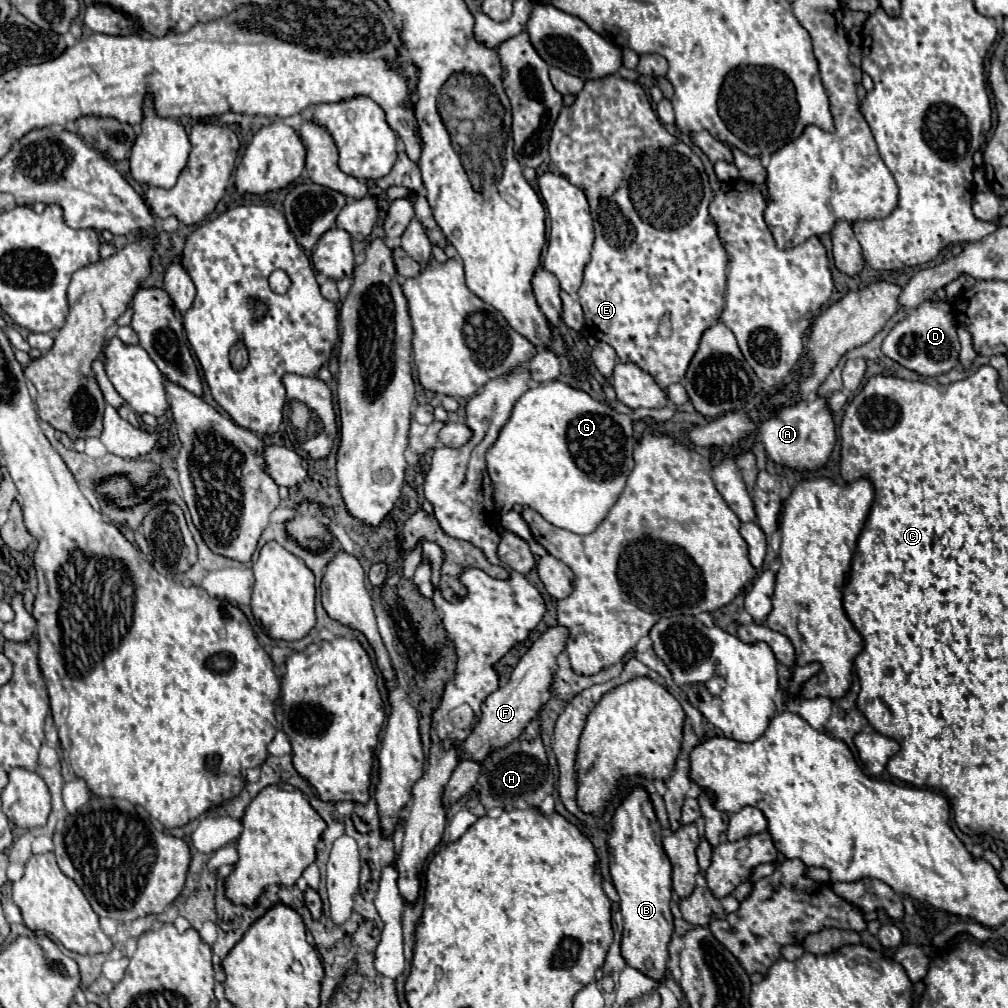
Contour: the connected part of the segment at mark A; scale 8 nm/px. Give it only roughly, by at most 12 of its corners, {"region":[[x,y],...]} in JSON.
{"region":[[826,400],[780,408],[760,426],[766,454],[824,466],[836,442]]}

